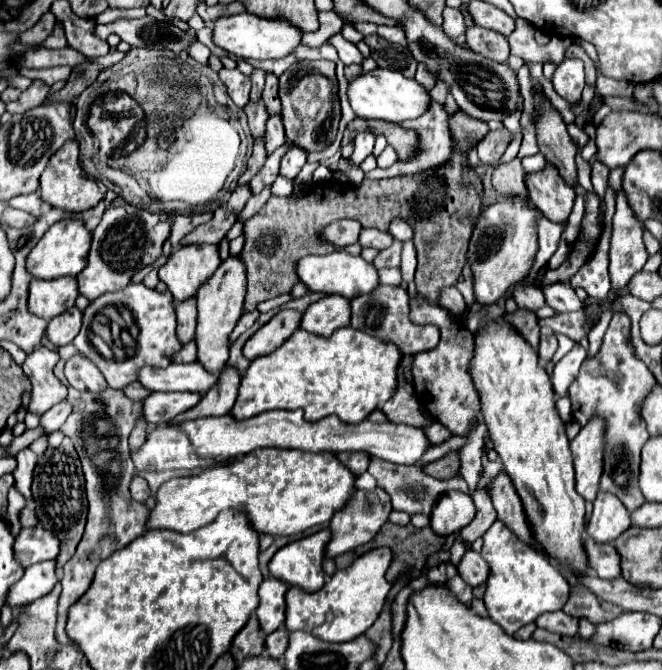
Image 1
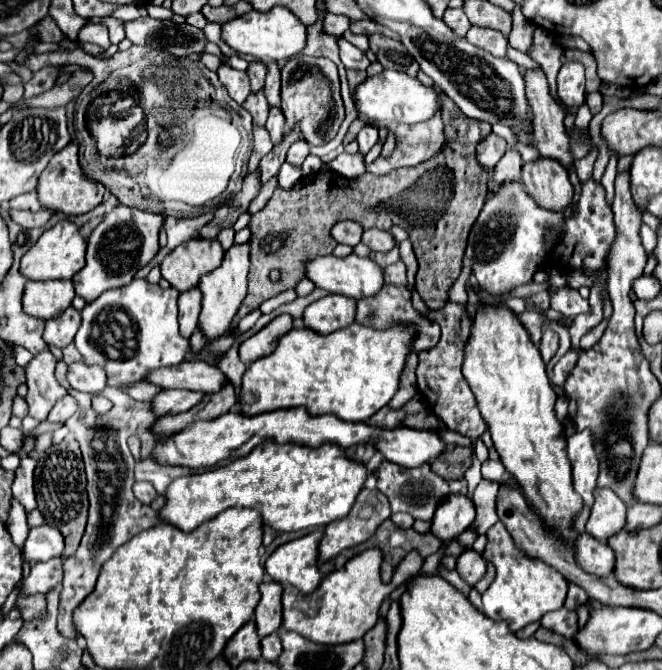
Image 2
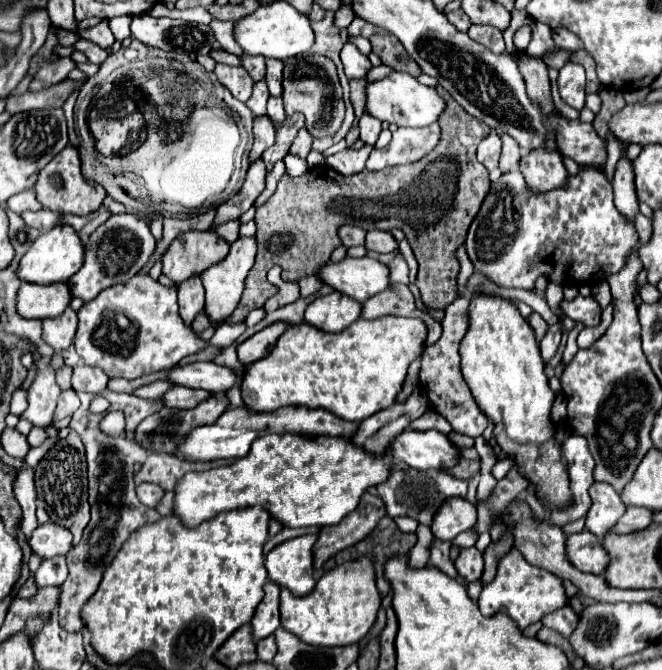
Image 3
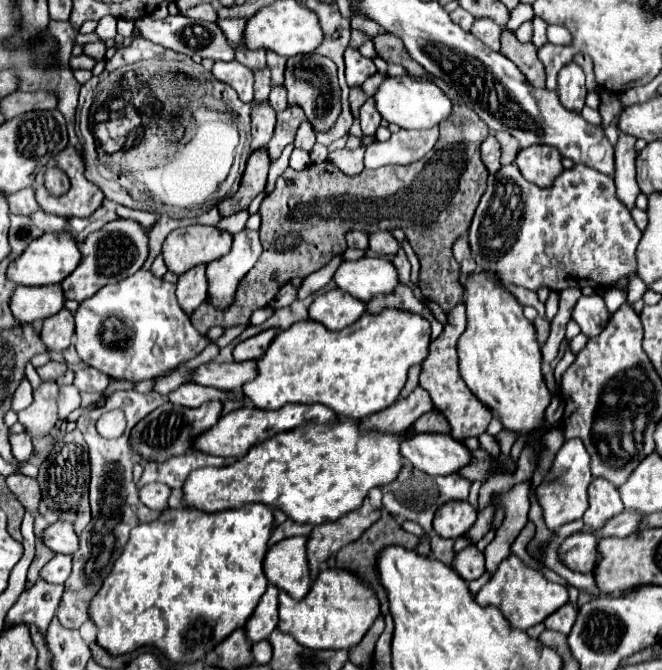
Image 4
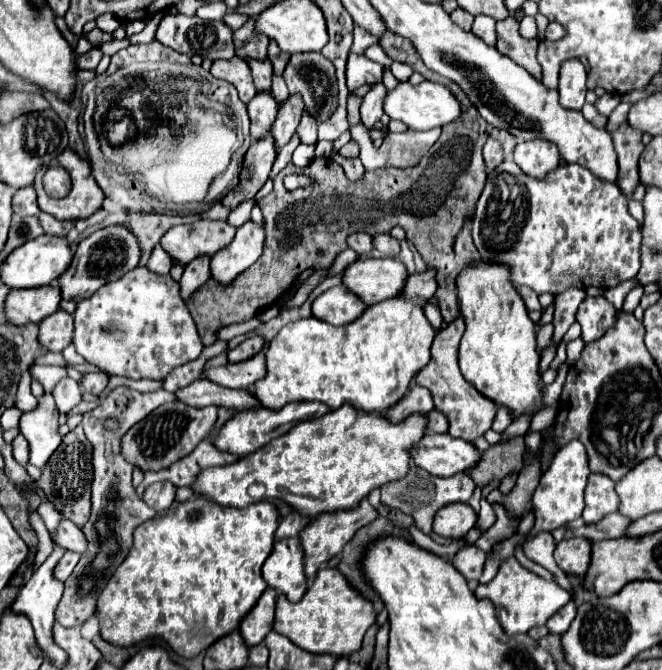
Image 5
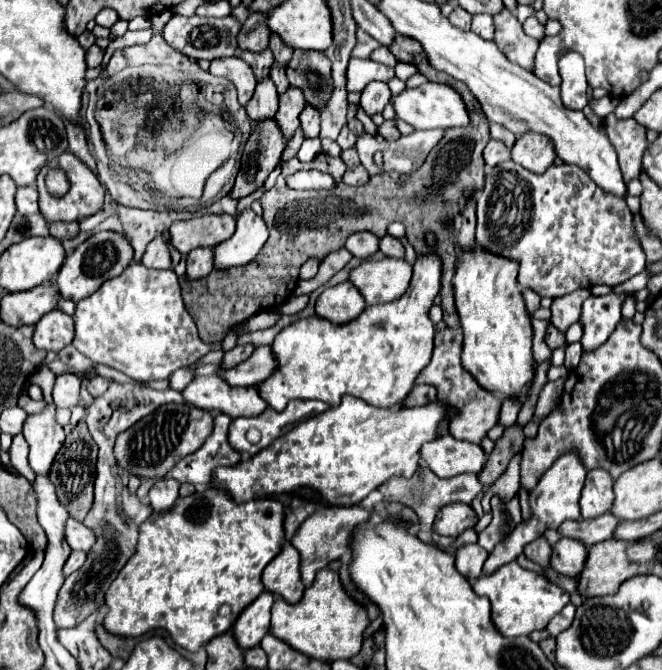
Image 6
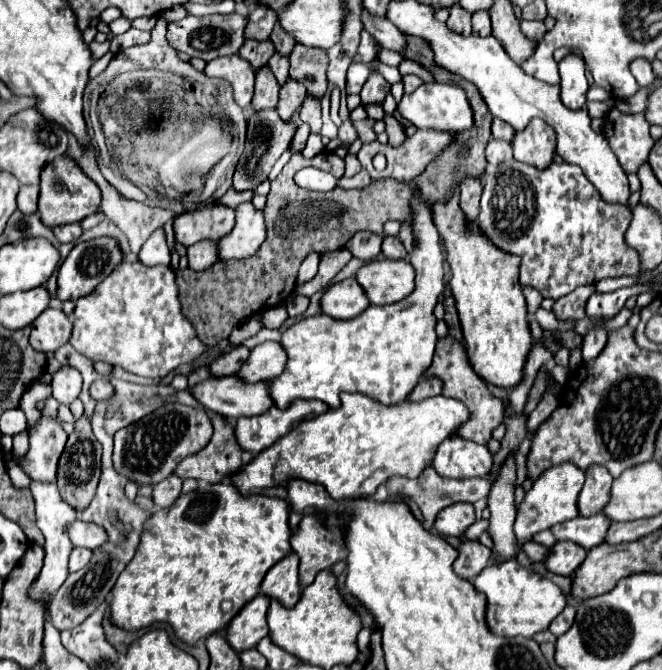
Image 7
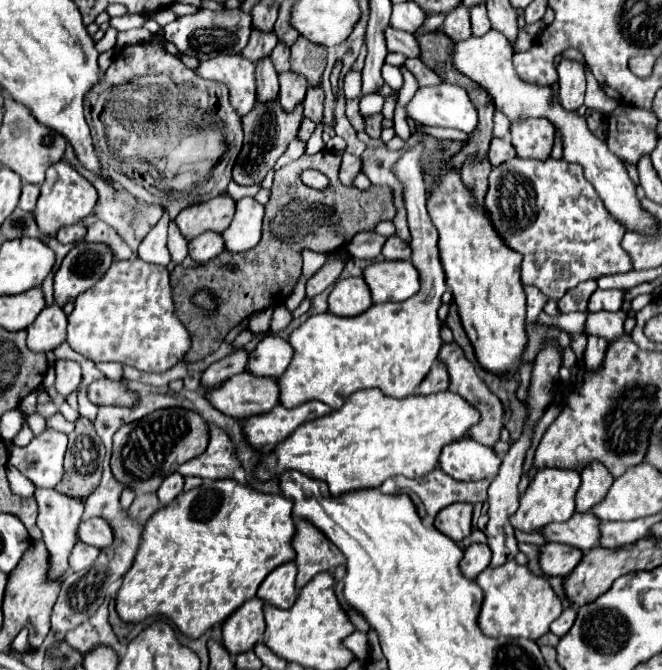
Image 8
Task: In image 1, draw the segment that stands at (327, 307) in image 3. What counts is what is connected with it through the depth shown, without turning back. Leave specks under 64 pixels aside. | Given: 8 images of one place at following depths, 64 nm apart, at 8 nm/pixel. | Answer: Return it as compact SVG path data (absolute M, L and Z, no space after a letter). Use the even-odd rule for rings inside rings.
M324 296L308 306L308 310L302 316L300 328L306 328L316 336L326 338L334 330L348 326L348 320L350 320L348 300L344 300L342 296Z

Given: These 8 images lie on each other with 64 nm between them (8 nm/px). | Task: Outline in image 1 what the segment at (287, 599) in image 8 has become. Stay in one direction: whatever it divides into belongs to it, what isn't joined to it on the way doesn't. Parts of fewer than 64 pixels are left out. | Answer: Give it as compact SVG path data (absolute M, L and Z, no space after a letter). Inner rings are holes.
M324 528L312 536L286 544L270 560L270 574L308 592L320 590L324 586L322 560L328 542L330 530Z

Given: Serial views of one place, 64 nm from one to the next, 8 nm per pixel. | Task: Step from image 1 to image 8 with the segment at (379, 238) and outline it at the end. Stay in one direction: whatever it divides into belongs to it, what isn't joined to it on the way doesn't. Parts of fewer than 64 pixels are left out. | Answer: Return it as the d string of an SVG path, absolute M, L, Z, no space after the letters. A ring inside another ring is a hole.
M390 236L386 242L384 242L384 248L382 248L382 256L386 260L410 260L410 246L404 244L404 240L400 240L398 236Z

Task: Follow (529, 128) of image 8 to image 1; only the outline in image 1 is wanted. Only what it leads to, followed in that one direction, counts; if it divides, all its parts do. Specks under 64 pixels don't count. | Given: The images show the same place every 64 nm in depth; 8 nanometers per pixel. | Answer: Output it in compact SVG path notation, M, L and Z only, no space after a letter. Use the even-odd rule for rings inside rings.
M550 164L536 174L526 176L528 198L550 222L566 222L574 206L574 190L560 180L560 174Z

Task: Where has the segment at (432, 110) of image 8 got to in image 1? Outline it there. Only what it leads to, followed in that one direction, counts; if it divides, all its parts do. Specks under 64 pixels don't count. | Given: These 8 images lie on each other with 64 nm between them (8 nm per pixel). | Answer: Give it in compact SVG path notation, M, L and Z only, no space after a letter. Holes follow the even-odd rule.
M376 68L372 72L362 72L352 82L348 82L348 102L354 114L366 120L378 118L388 122L404 122L420 116L420 112L428 108L428 100L430 100L428 92L424 92L424 88L416 80L410 80L396 70Z

